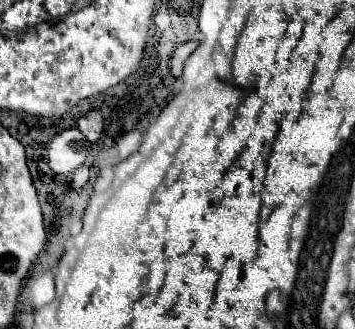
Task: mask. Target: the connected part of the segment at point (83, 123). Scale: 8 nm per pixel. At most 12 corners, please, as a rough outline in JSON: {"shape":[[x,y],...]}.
{"shape":[[90,110],[78,118],[76,128],[88,142],[102,134],[102,114]]}

